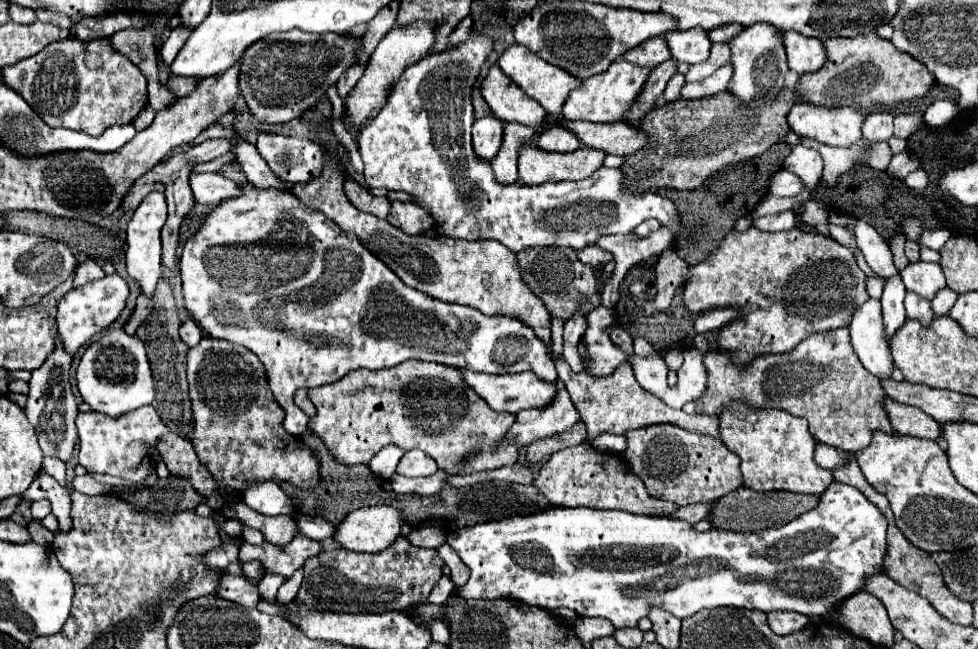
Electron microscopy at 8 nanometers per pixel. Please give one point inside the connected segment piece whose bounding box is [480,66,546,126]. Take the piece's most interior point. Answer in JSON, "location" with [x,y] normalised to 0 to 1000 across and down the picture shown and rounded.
{"location":[519,156]}

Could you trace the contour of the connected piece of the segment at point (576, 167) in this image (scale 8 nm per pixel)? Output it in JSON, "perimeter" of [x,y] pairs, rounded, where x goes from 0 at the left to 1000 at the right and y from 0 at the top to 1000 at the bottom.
{"perimeter":[[[548,222],[536,225],[530,243],[530,268],[532,280],[550,287],[556,280],[573,280],[573,277],[597,277],[603,271],[618,247],[616,231],[607,231],[601,225],[593,225],[583,237],[562,237],[550,231]]]}

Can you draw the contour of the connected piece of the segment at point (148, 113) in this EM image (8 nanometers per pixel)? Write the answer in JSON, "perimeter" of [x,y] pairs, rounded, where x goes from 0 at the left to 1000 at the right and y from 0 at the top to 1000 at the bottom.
{"perimeter":[[[149,163],[149,166],[137,182],[137,188],[135,188],[137,197],[139,197],[139,200],[147,200],[147,197],[151,197],[151,194],[155,191],[155,185],[157,185],[157,176],[160,176],[160,173],[157,173],[153,163]]]}

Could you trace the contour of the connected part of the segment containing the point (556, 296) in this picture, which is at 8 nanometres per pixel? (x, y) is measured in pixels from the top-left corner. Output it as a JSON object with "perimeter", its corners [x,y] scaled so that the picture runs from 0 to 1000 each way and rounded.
{"perimeter":[[[548,379],[548,382],[538,382],[528,394],[538,438],[558,468],[564,487],[573,487],[579,493],[589,478],[595,478],[599,484],[601,478],[613,468],[613,453],[609,450],[607,413],[601,407],[595,407],[589,398],[587,385],[575,382],[575,379]]]}

